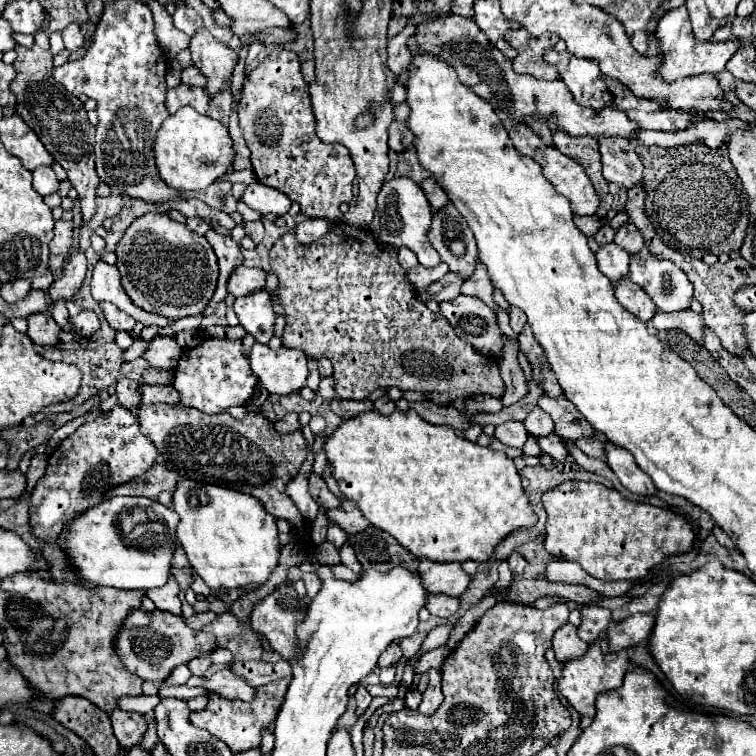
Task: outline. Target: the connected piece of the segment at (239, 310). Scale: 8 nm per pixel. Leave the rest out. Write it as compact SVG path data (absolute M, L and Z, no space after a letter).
M260 290L260 294L250 294L244 298L236 298L234 312L240 320L240 326L246 330L246 334L254 336L256 342L268 344L272 338L272 326L274 326L274 308L270 304L270 292Z

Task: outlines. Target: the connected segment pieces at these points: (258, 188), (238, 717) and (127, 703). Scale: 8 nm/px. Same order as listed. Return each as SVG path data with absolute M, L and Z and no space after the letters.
M252 182L246 192L242 194L240 198L246 206L250 206L252 210L260 212L262 216L266 214L276 214L276 216L282 216L290 210L292 202L288 200L286 194L280 194L278 190L272 190L260 182Z
M292 676L270 682L270 684L264 684L264 686L258 686L254 700L248 702L248 704L242 702L242 700L216 698L212 694L210 700L208 700L208 706L204 710L200 710L200 712L192 712L190 720L198 728L208 730L212 736L222 738L222 742L226 742L226 746L232 750L232 754L258 748L260 742L262 742L262 732L270 730L274 720L276 720L276 714L278 714L282 702L284 702L284 694L286 694L286 690L290 686L290 680L292 680Z
M122 696L116 700L118 708L122 710L130 710L130 712L140 712L140 714L148 714L156 708L156 704L160 702L158 696Z

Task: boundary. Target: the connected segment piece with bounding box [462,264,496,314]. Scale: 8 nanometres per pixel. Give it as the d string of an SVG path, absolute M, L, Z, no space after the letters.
M478 264L476 268L476 278L472 278L472 282L466 282L462 286L462 294L470 296L480 296L496 314L496 302L494 302L494 290L492 284L488 282L488 274L484 274L484 266Z

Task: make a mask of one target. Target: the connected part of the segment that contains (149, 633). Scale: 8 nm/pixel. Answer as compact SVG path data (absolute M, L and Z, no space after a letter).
M132 610L132 614L128 614L128 622L124 622L124 630L120 630L116 648L120 650L120 658L124 658L132 674L140 676L142 680L160 684L178 664L190 662L198 656L208 656L212 650L218 648L218 642L212 632L196 632L188 628L182 616L174 616L162 610L156 610L152 614Z

